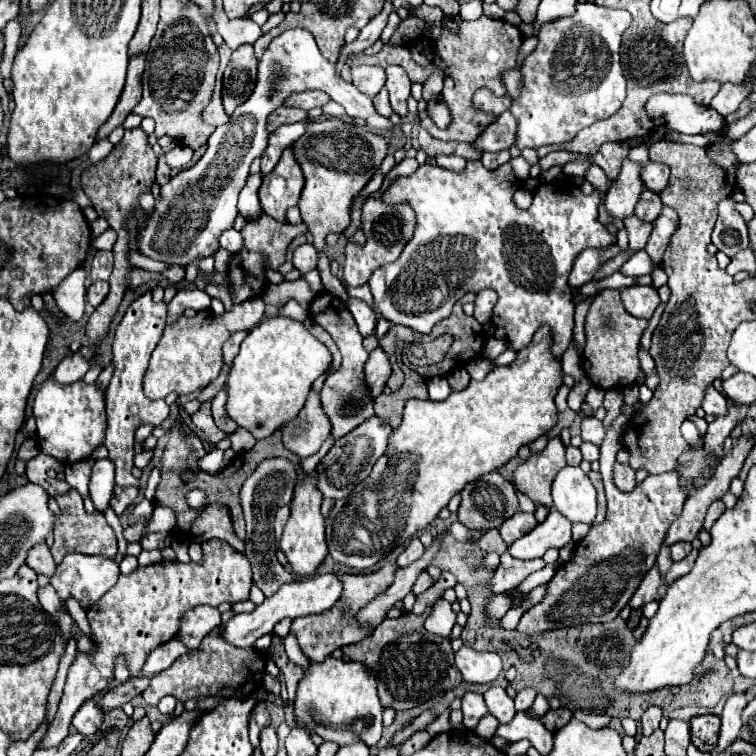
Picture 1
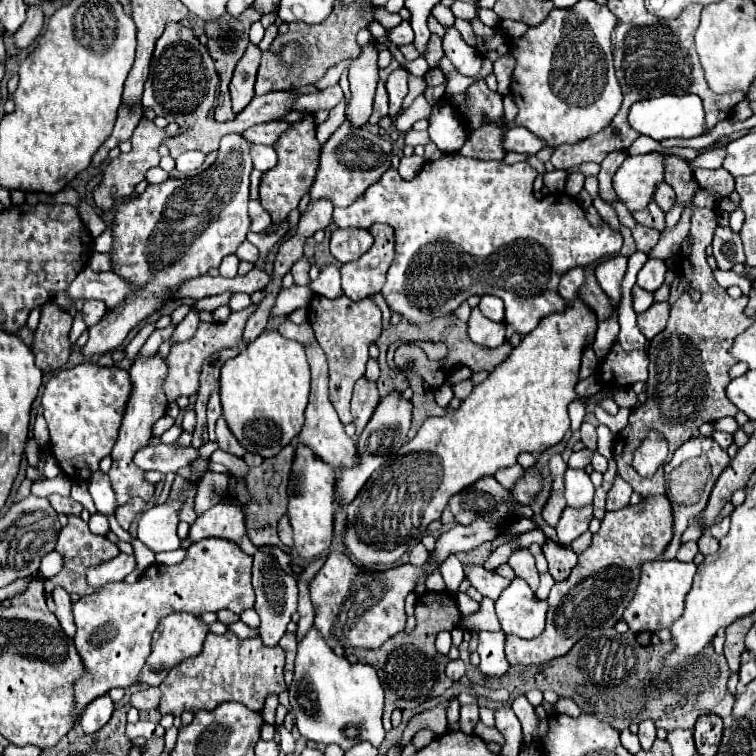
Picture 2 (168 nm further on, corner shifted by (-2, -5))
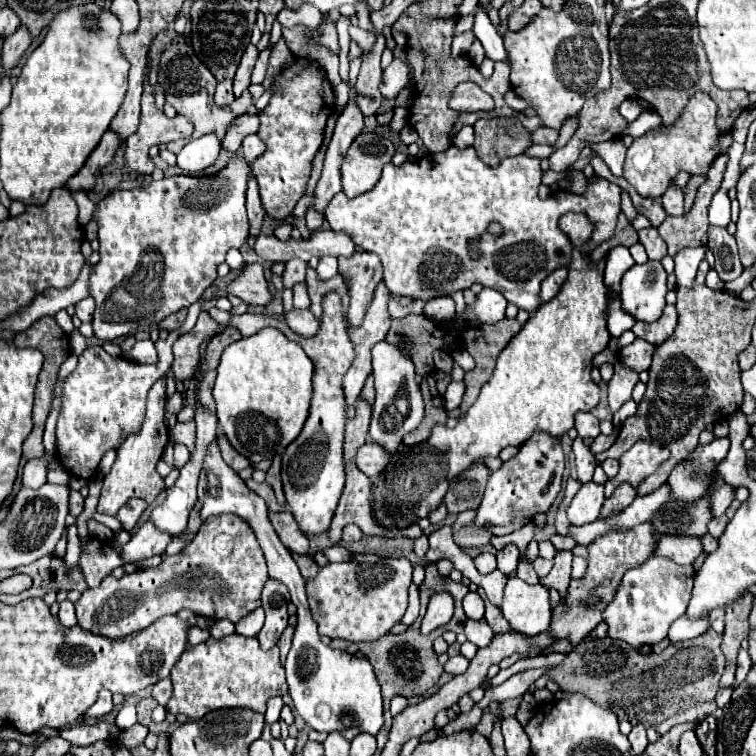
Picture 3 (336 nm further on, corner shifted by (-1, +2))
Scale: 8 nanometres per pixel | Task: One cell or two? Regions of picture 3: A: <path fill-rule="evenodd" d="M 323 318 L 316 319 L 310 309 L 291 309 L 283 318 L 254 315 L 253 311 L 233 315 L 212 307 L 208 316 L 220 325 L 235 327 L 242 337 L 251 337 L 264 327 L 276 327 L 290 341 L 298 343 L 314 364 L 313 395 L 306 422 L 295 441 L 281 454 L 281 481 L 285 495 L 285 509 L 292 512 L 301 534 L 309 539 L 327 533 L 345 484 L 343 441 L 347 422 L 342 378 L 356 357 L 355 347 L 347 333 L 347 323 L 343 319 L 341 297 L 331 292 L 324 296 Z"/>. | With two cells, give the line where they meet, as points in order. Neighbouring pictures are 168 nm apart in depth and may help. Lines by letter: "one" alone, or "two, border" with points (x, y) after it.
A: two, border (283, 318), (295, 332), (304, 337), (310, 337), (316, 333), (319, 329), (320, 320)

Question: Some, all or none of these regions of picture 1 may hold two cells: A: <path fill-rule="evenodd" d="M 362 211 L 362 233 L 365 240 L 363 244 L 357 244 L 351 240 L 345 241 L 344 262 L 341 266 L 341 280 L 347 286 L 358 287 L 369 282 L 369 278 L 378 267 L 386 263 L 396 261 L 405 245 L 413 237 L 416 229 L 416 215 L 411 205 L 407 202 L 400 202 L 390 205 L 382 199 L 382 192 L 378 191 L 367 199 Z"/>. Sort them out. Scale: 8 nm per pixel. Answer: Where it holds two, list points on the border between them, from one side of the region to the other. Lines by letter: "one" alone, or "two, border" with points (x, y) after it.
A: one

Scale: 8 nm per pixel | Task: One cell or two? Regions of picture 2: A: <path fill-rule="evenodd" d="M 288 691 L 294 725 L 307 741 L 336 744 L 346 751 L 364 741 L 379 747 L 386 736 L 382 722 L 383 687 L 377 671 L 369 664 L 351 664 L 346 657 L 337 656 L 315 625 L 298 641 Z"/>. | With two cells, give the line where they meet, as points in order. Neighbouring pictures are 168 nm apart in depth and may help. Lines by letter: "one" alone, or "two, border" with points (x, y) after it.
A: one

